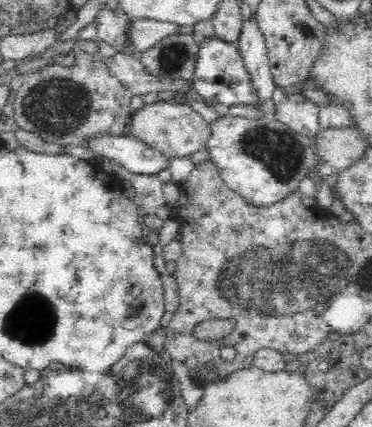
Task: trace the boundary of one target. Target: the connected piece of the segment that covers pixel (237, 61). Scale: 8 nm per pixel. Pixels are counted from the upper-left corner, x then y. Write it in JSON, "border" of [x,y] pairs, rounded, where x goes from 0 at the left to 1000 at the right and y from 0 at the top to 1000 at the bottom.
{"border":[[[583,87],[559,96],[538,96],[538,101],[543,117],[538,117],[538,131],[532,131],[532,150],[527,150],[527,164],[522,164],[516,190],[519,206],[559,244],[586,241],[618,251],[634,248],[634,244],[667,244],[667,248],[683,248],[683,244],[710,239],[710,234],[699,234],[691,211],[677,197],[677,176],[672,176],[672,169],[661,162],[661,150],[645,129],[640,103],[608,101],[589,94]]]}

